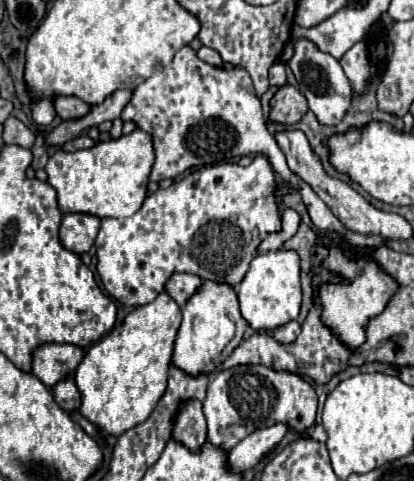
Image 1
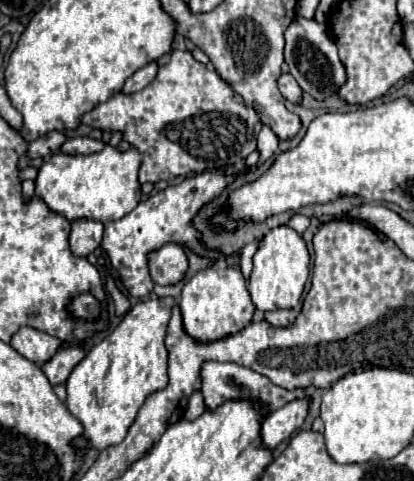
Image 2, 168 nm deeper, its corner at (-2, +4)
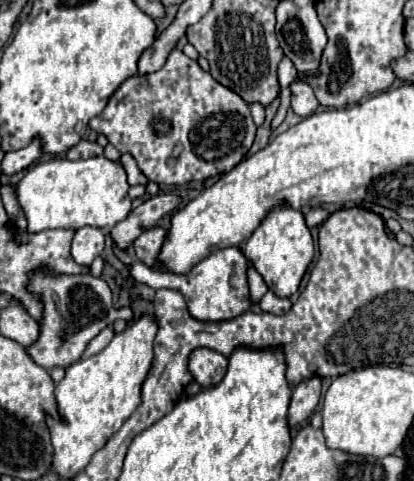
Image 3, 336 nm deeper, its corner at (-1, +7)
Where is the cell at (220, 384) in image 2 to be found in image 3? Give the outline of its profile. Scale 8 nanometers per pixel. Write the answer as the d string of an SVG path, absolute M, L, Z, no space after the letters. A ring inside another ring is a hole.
M197 348L189 356L189 370L203 390L217 386L225 372L229 360L211 348Z

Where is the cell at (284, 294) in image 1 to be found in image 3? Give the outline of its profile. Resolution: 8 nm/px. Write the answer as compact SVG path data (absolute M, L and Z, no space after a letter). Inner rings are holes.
M291 208L273 210L263 220L263 224L251 234L243 244L243 254L253 262L255 270L263 276L267 288L279 298L289 298L299 290L299 284L307 272L307 266L313 260L313 238L305 226L303 214Z

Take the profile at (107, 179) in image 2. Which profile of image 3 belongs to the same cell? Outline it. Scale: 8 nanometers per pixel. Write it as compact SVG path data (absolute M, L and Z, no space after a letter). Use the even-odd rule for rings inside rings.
M55 156L51 160L39 162L33 168L29 168L29 172L19 180L17 200L21 204L21 210L27 216L29 232L41 232L41 230L49 230L49 228L77 230L81 226L111 228L131 212L131 198L129 198L129 184L127 184L125 168L121 162L107 160L105 156L93 156L87 160L75 160L75 162Z

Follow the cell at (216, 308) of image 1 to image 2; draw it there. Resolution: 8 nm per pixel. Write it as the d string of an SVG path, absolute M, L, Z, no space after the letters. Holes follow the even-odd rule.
M216 263L206 269L200 269L190 277L190 281L184 283L180 309L182 309L184 329L190 337L198 341L214 341L244 329L250 323L256 307L250 299L250 293L246 289L246 281L240 269L234 265Z

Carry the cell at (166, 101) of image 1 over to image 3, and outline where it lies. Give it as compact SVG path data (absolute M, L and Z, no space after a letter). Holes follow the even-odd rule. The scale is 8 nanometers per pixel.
M179 48L169 54L165 66L159 72L127 78L109 98L105 110L89 120L89 126L95 132L105 134L119 152L133 154L147 180L171 186L181 186L191 180L205 180L215 174L229 172L245 158L257 130L249 104L239 94L219 84L197 64L197 60L187 58Z

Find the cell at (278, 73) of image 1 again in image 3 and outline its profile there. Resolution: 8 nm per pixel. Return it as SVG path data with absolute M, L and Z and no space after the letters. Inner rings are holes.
M293 80L289 88L291 88L291 108L293 108L293 112L303 116L303 118L311 116L319 106L319 102L313 94L313 88L303 80Z

